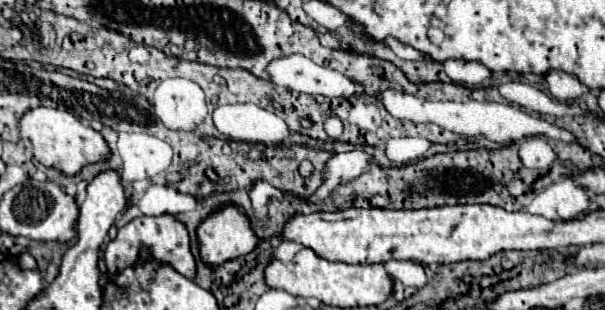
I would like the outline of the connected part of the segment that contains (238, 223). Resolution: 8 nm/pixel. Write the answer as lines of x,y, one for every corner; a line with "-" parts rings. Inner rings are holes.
234,203
224,205
218,211
212,211
196,229
198,235
198,255
204,265
222,265
222,261
230,261
230,257
242,257
242,253
252,253
262,241
248,219
248,215

